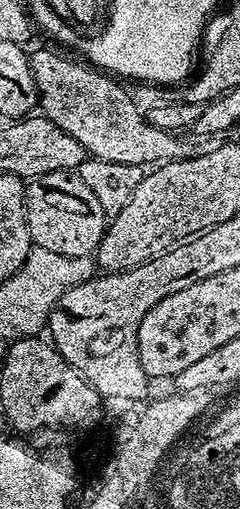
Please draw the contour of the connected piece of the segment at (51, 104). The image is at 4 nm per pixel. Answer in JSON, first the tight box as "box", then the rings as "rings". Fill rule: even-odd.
{"box":[30,49,201,167],"rings":[[[39,49],[30,54],[31,70],[35,76],[35,86],[39,92],[38,108],[42,116],[48,117],[61,131],[69,131],[81,147],[90,156],[97,159],[105,159],[109,163],[133,163],[144,167],[154,166],[164,161],[180,161],[186,157],[198,157],[201,149],[193,145],[189,140],[183,139],[179,133],[161,131],[159,127],[153,127],[147,121],[144,110],[135,106],[135,101],[118,85],[120,82],[114,76],[100,71],[86,64],[78,65],[51,49]]]}

